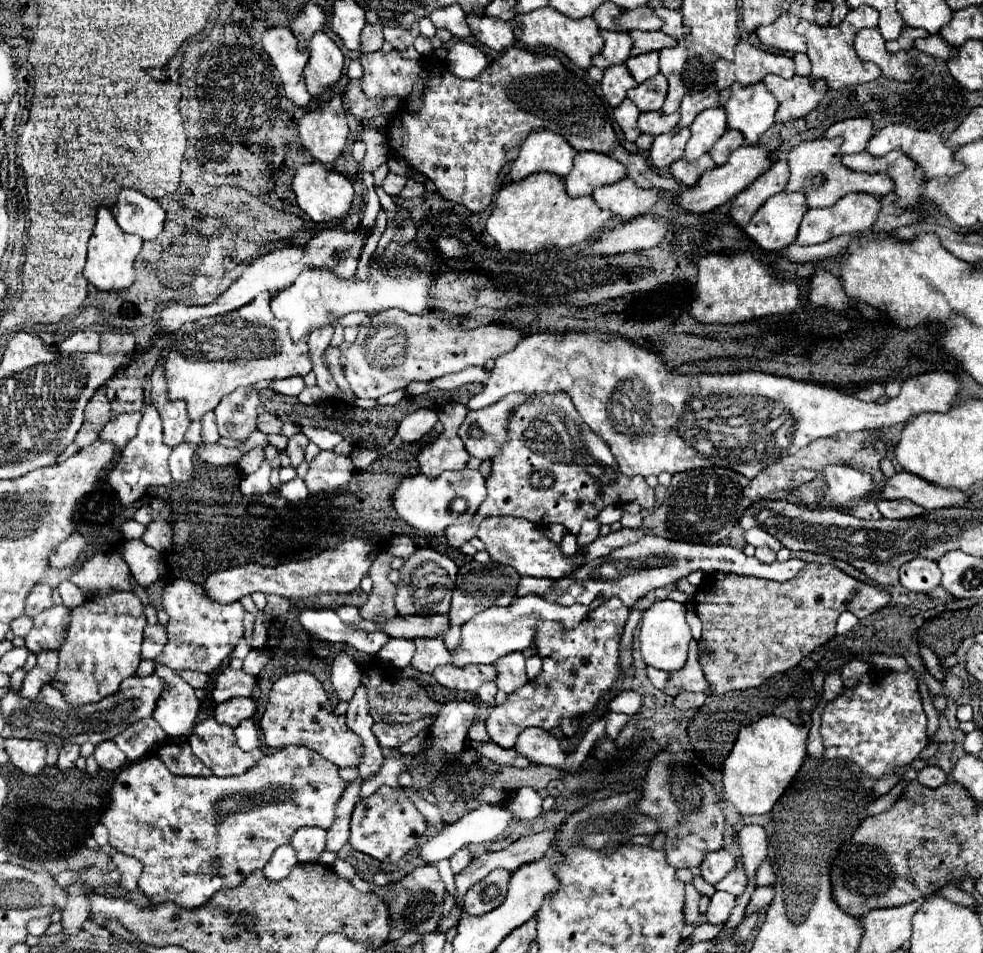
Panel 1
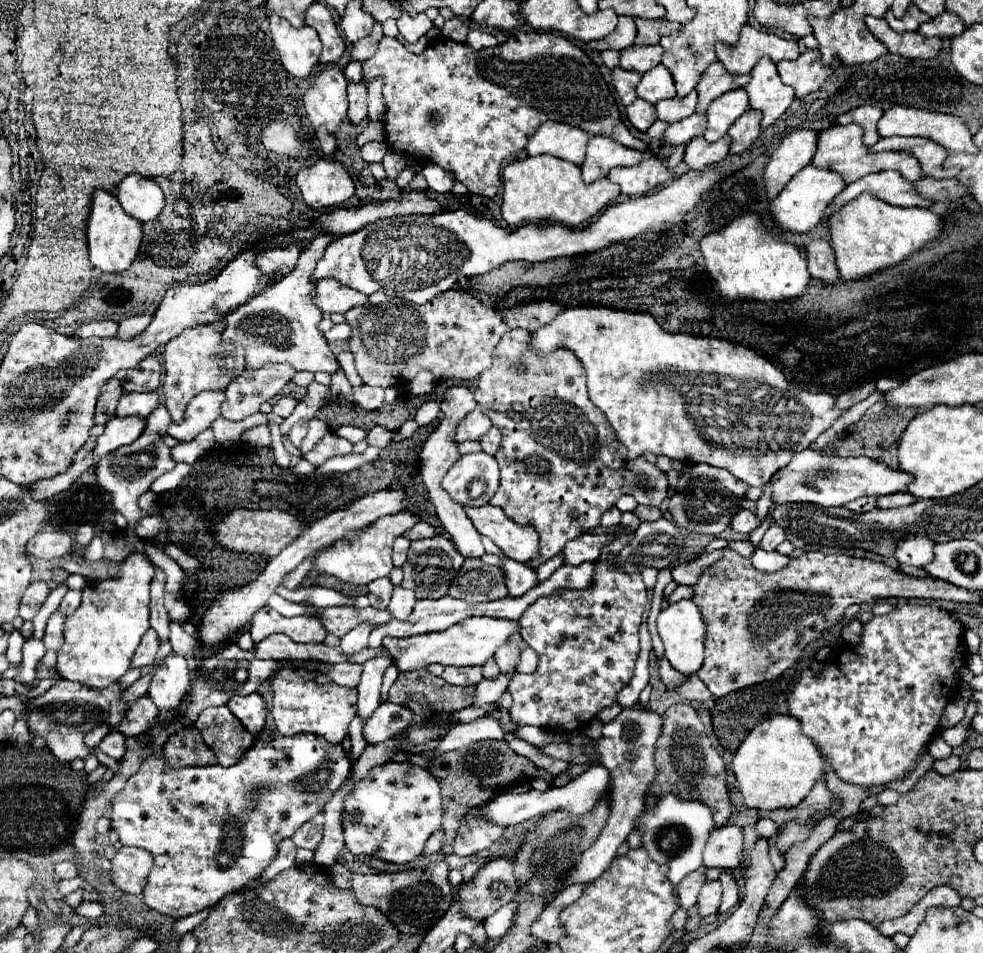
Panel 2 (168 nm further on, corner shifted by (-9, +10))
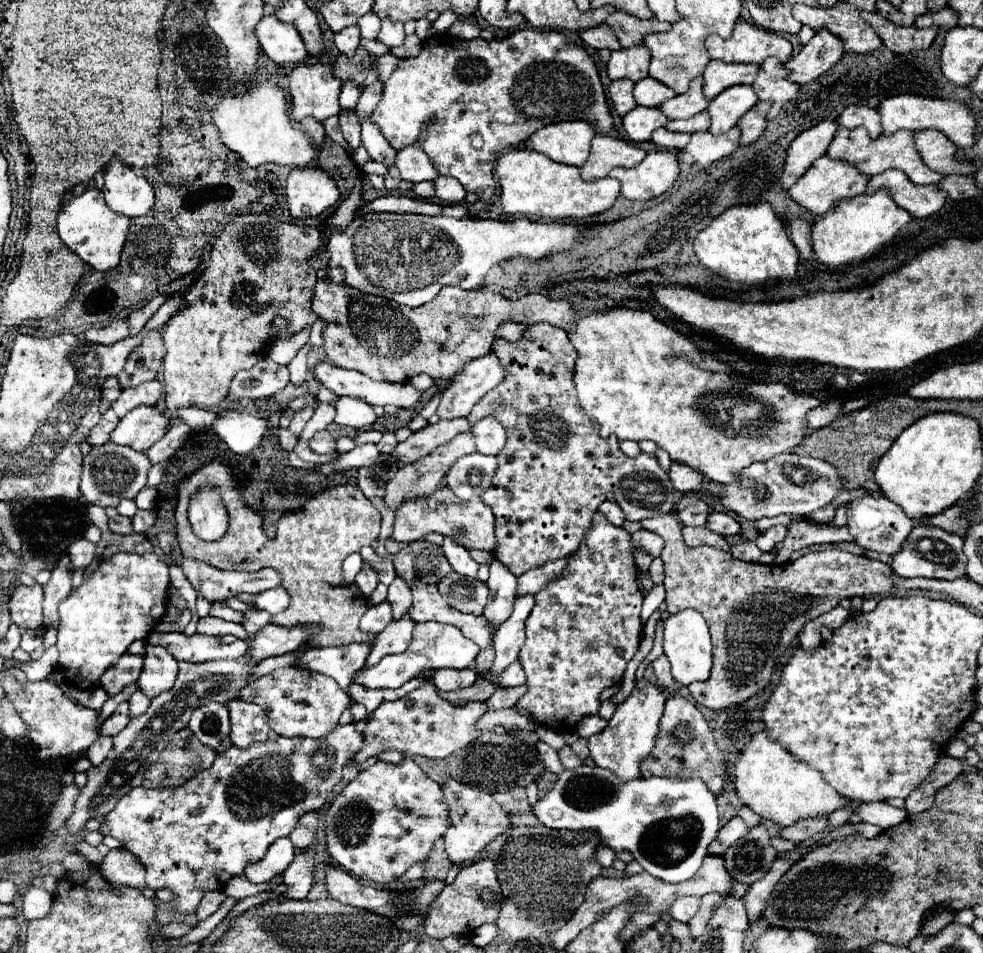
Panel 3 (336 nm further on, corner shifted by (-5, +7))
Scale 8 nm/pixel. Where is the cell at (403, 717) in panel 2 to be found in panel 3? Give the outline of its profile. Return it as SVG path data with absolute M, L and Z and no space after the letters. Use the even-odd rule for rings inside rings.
M345 724L345 726L335 726L323 740L315 740L315 738L273 738L273 740L265 740L265 742L257 742L253 746L249 746L247 750L241 750L241 748L235 748L231 746L229 750L217 754L215 762L211 768L195 774L189 782L185 782L183 786L179 788L157 788L157 790L147 790L143 786L139 788L133 788L131 792L127 792L117 804L115 808L105 816L105 824L109 826L109 834L113 838L117 838L121 842L121 846L125 850L129 850L131 854L135 854L145 870L147 870L147 888L151 890L159 890L159 888L169 888L171 892L177 894L177 900L175 900L175 906L179 912L183 914L193 914L199 900L203 898L205 892L209 890L221 890L233 876L241 876L243 874L243 868L251 862L257 862L265 856L267 848L281 836L289 836L293 832L293 828L297 826L301 814L305 812L311 812L311 810L321 810L325 806L325 800L329 796L329 792L333 790L333 786L341 780L341 770L345 764L351 762L351 758L357 754L357 750L361 748L361 742L363 742L363 736L355 730L353 724Z

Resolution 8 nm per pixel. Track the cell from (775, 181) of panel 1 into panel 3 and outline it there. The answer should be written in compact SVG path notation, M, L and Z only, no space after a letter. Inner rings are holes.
M823 120L817 126L801 132L793 140L793 144L787 150L787 160L781 176L785 190L789 190L809 170L809 166L827 152L829 142L837 134L837 130L839 124L835 120Z

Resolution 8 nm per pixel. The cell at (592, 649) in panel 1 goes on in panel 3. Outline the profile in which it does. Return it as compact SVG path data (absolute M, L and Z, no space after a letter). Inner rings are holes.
M595 512L593 518L591 518L591 528L585 534L585 542L581 542L579 550L569 556L565 570L553 582L549 582L545 588L541 588L535 594L535 606L533 606L529 618L527 618L527 640L525 640L525 644L519 652L519 662L521 662L521 666L527 674L529 692L517 702L517 706L527 708L539 724L543 724L547 728L553 728L557 732L573 732L581 718L585 718L589 714L597 714L599 706L601 706L599 694L623 676L623 672L627 668L627 662L635 656L635 652L639 648L639 640L641 640L641 604L643 604L643 594L641 594L639 584L637 584L637 566L635 566L635 560L633 560L633 554L631 554L631 534L625 528L617 528L617 526L609 524L601 512Z

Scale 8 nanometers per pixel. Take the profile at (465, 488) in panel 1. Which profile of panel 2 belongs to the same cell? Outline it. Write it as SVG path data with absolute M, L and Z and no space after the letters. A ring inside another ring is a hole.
M485 451L463 455L445 475L443 489L461 507L481 507L489 503L499 487L499 467Z

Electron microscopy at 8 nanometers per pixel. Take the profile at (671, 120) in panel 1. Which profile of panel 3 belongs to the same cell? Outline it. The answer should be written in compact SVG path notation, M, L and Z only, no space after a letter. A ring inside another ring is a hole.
M697 76L697 78L691 82L691 86L689 86L689 90L687 90L685 94L675 96L675 98L663 102L659 108L661 108L661 112L663 112L667 118L679 120L679 118L695 116L695 114L707 110L707 106L709 106L709 100L707 100L705 94L703 94L703 78Z

